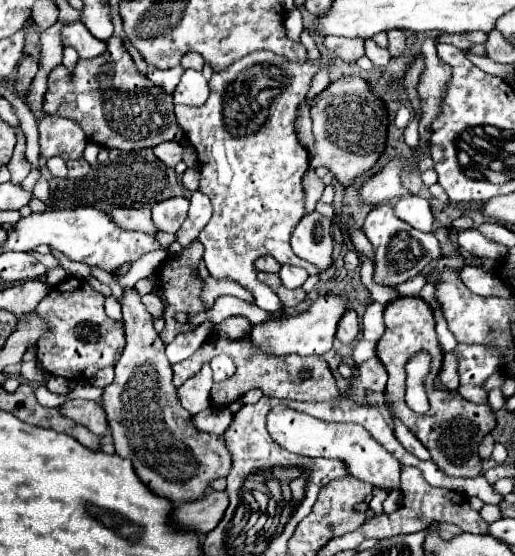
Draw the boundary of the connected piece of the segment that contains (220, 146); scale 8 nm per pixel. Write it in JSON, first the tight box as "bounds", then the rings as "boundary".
{"bounds":[175,50,333,312],"boundary":[[[257,50],[249,56],[233,62],[219,74],[213,74],[209,88],[211,96],[203,108],[187,108],[175,106],[175,116],[179,126],[183,128],[189,144],[195,148],[199,156],[199,190],[213,204],[213,218],[203,228],[199,242],[205,246],[205,264],[213,278],[217,280],[235,280],[241,286],[249,288],[255,296],[255,304],[267,312],[277,312],[283,306],[277,304],[277,296],[269,286],[257,278],[255,260],[259,256],[273,256],[281,264],[297,264],[305,266],[309,274],[319,274],[311,264],[297,258],[291,250],[291,234],[297,222],[305,214],[305,192],[301,186],[301,178],[309,168],[309,152],[301,146],[295,122],[299,114],[299,106],[305,100],[313,76],[321,68],[331,68],[333,58],[329,54],[321,54],[317,62],[311,60],[287,60],[285,56],[277,56],[271,50]]]}

